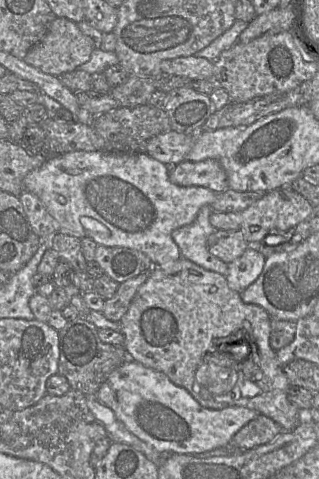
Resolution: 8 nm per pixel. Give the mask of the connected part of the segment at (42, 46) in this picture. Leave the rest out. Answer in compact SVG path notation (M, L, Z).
M56 17L44 37L28 51L23 60L46 74L60 76L86 63L93 50L92 40L81 32L77 23Z

